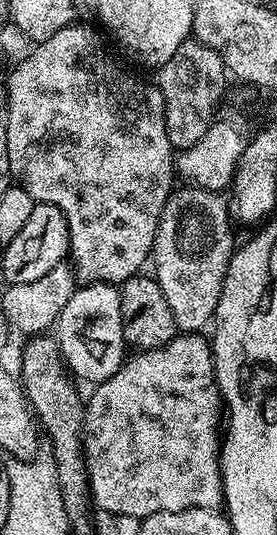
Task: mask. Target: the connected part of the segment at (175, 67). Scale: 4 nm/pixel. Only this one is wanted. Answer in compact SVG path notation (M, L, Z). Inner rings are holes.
M191 38L184 41L180 50L176 50L168 62L160 65L157 72L158 89L166 99L164 118L170 144L176 150L188 149L204 138L219 115L218 103L226 92L226 80L228 81L226 65L216 50Z

